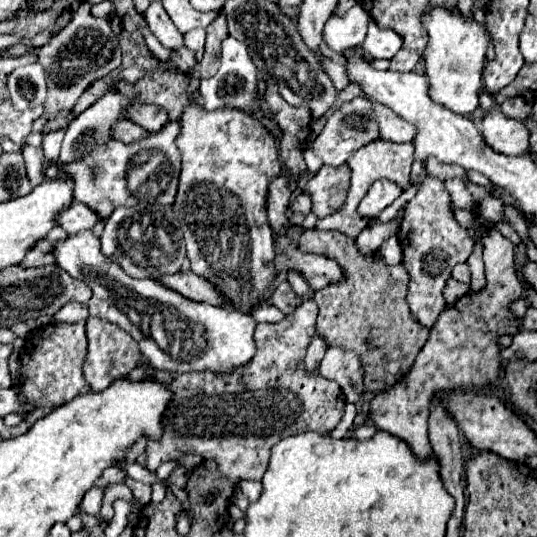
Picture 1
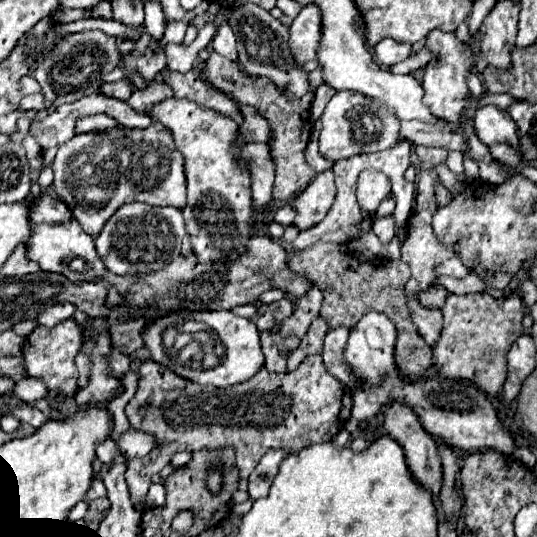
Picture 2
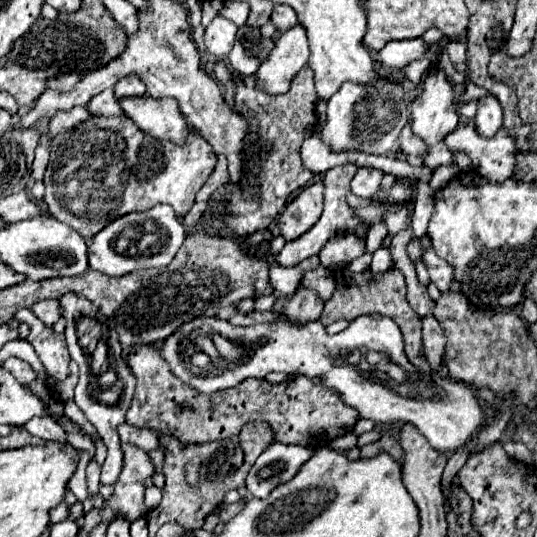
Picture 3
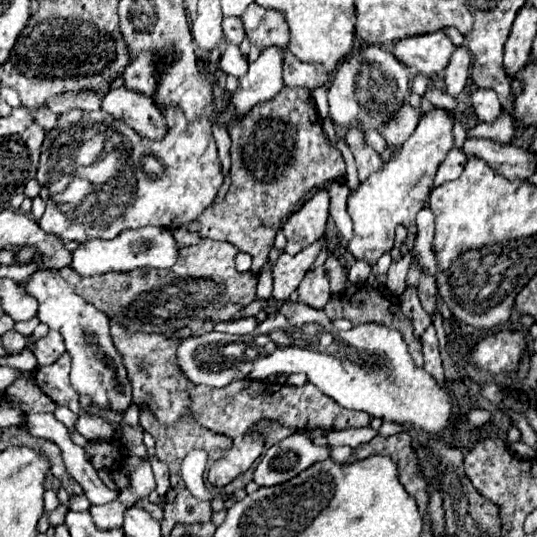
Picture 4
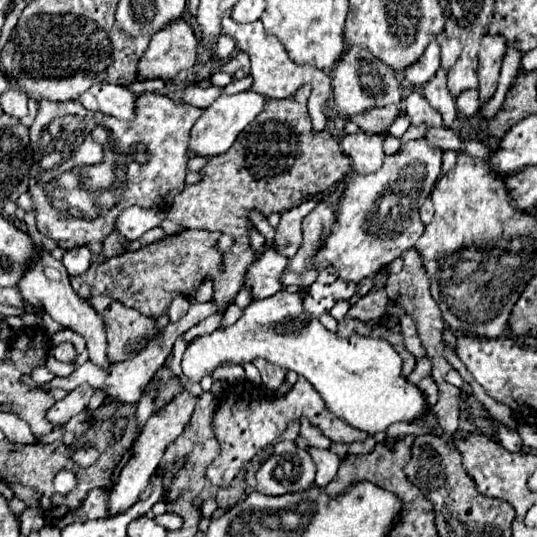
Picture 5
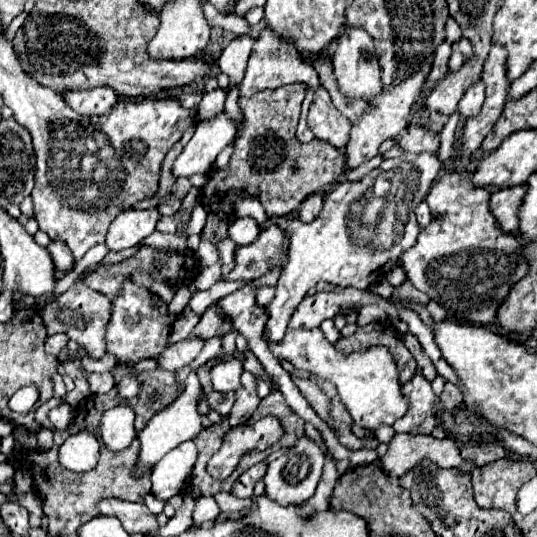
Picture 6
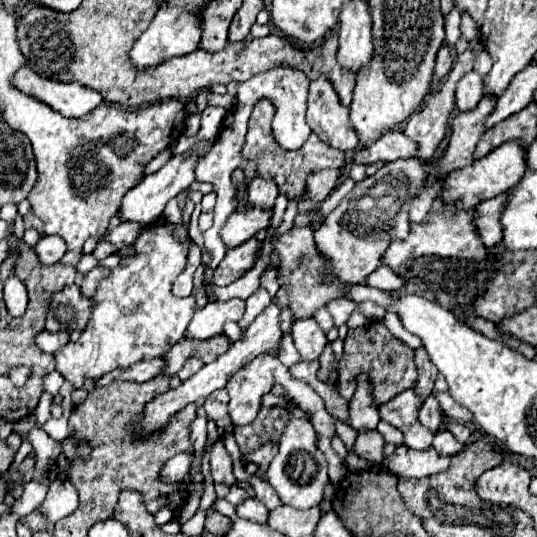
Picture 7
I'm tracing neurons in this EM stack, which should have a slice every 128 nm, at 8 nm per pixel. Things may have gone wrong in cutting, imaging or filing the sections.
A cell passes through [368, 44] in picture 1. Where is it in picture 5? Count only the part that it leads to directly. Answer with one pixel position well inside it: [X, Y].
[428, 65]

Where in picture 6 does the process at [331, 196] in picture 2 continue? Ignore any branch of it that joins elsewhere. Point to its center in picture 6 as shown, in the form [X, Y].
[253, 261]

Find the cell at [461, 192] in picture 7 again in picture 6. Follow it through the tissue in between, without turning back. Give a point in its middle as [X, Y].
[513, 163]

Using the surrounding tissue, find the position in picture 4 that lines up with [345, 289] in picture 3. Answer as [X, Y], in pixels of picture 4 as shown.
[352, 290]

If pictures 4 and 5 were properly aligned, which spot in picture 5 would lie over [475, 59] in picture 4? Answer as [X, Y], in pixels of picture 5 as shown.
[460, 64]

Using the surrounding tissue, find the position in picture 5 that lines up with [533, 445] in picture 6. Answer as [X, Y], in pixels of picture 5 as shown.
[536, 440]

